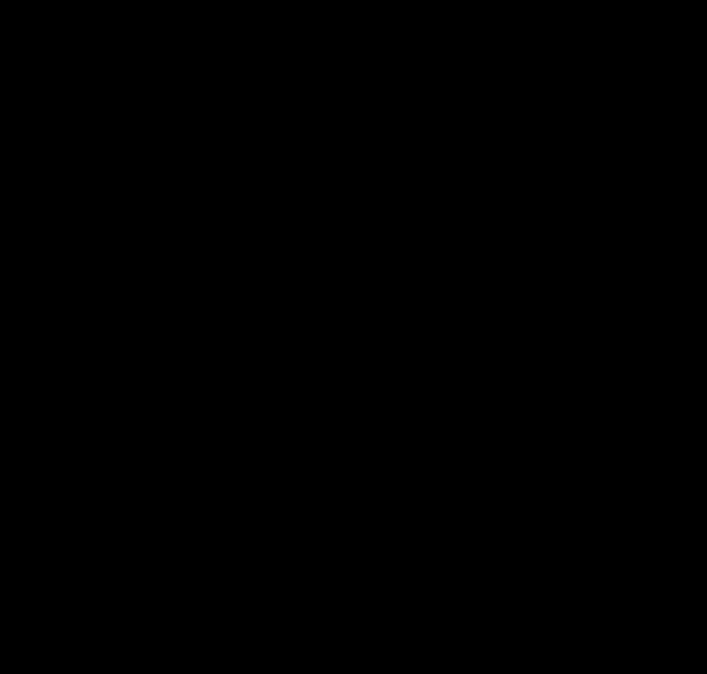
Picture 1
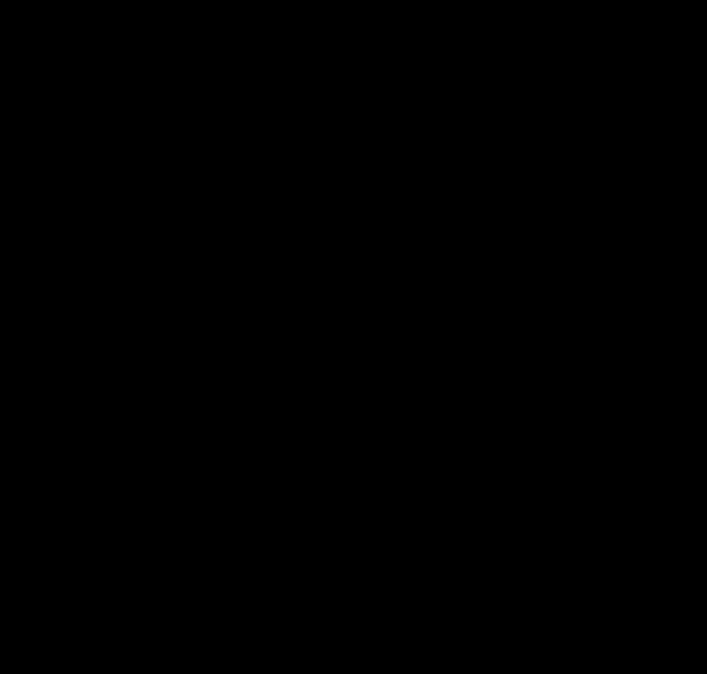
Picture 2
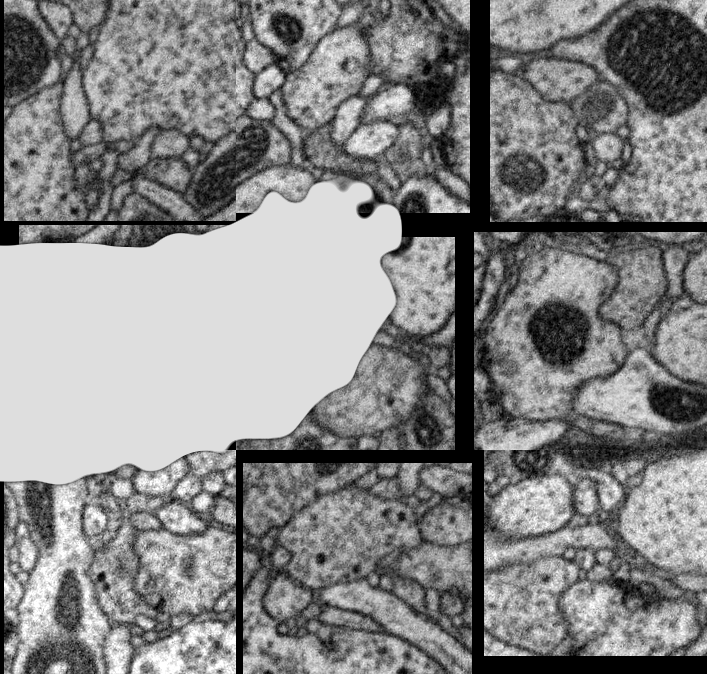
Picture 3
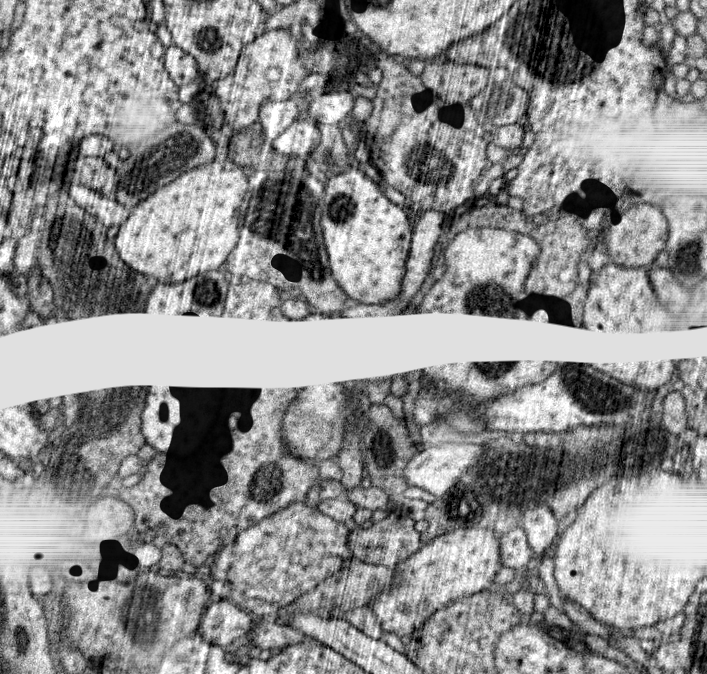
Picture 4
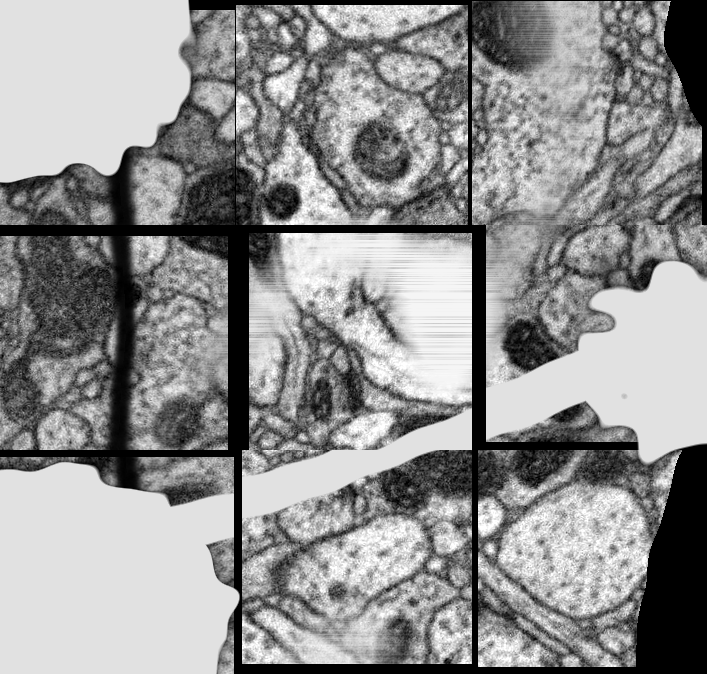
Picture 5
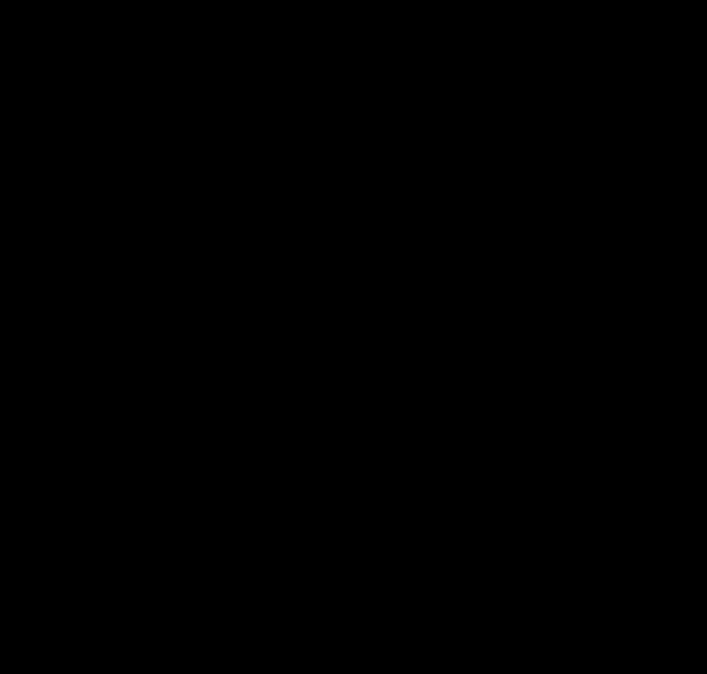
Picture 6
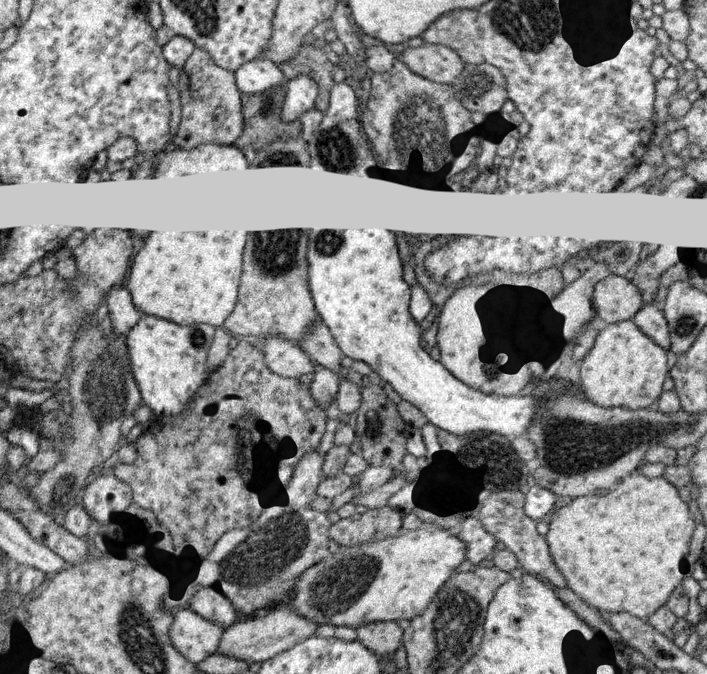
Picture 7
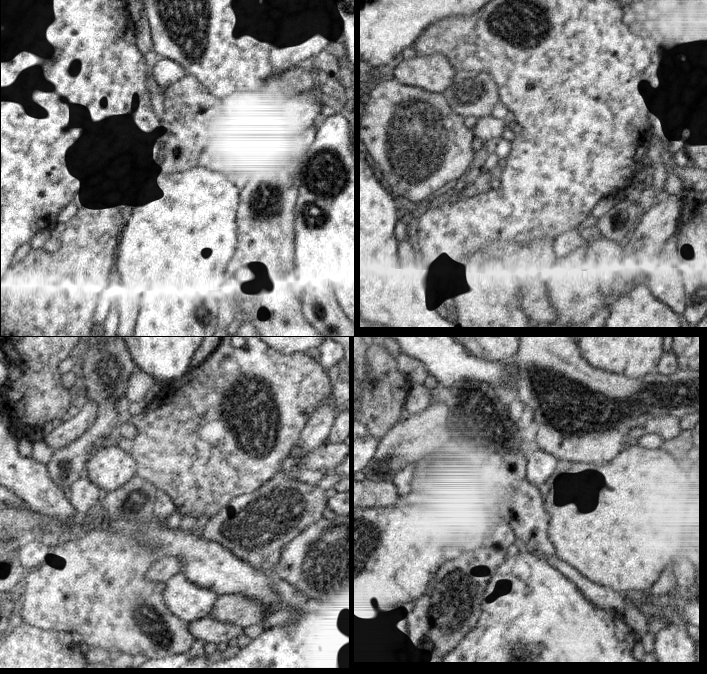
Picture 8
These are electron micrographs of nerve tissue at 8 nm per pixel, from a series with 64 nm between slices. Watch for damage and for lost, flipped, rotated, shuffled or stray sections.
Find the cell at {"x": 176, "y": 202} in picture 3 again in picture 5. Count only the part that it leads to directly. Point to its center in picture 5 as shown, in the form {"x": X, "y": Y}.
{"x": 104, "y": 215}

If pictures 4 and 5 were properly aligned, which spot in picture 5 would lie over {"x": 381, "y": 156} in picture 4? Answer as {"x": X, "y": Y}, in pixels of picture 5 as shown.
{"x": 331, "y": 145}

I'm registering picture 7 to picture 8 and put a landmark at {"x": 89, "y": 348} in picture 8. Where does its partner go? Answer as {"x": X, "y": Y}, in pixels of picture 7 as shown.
{"x": 85, "y": 370}

